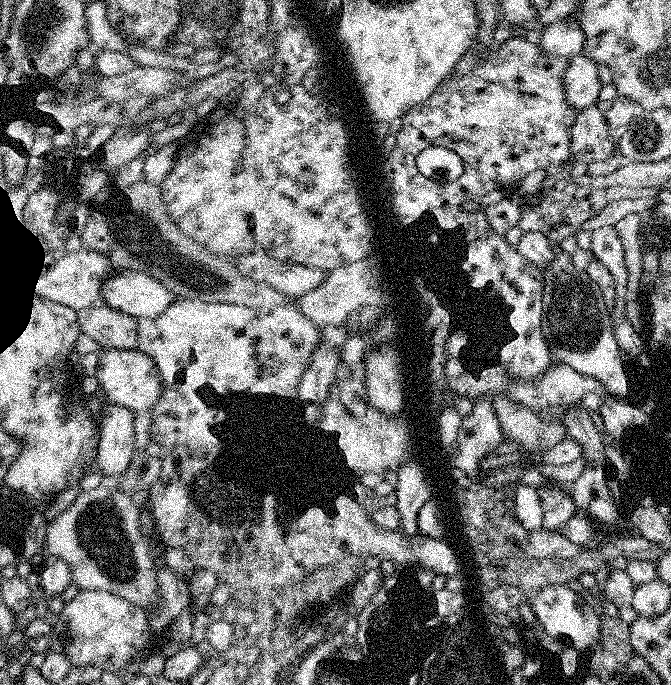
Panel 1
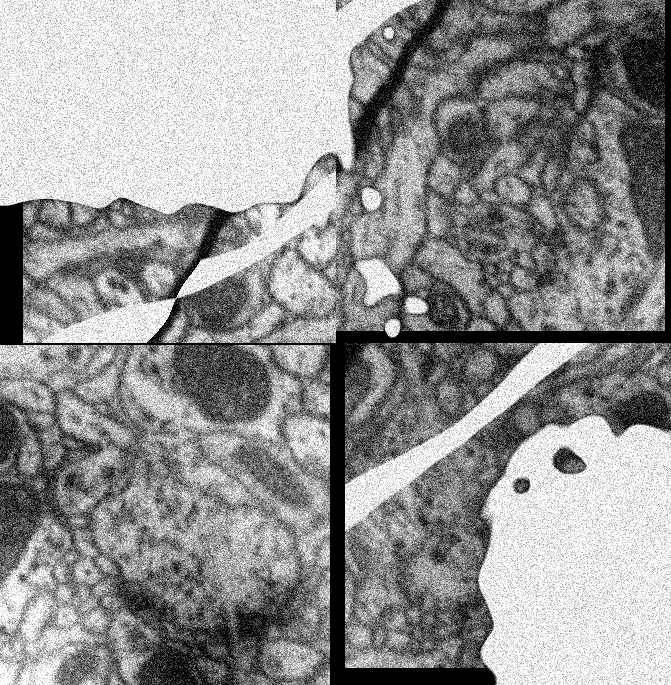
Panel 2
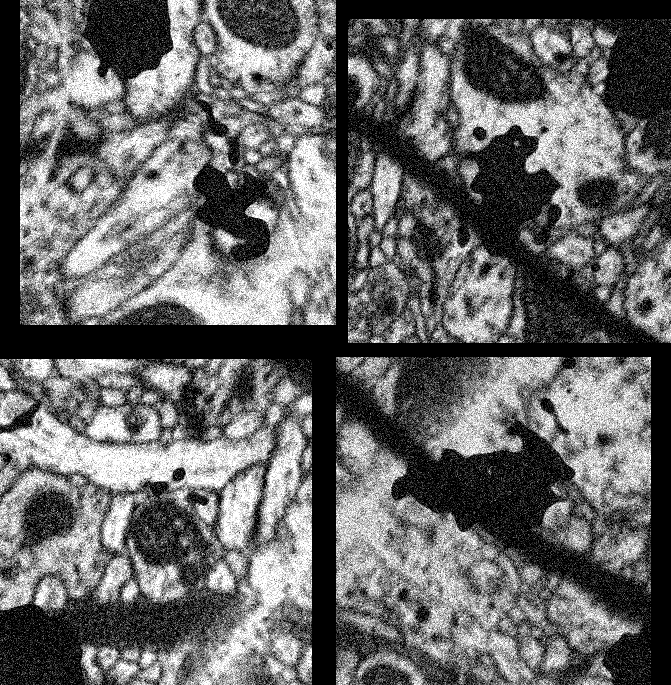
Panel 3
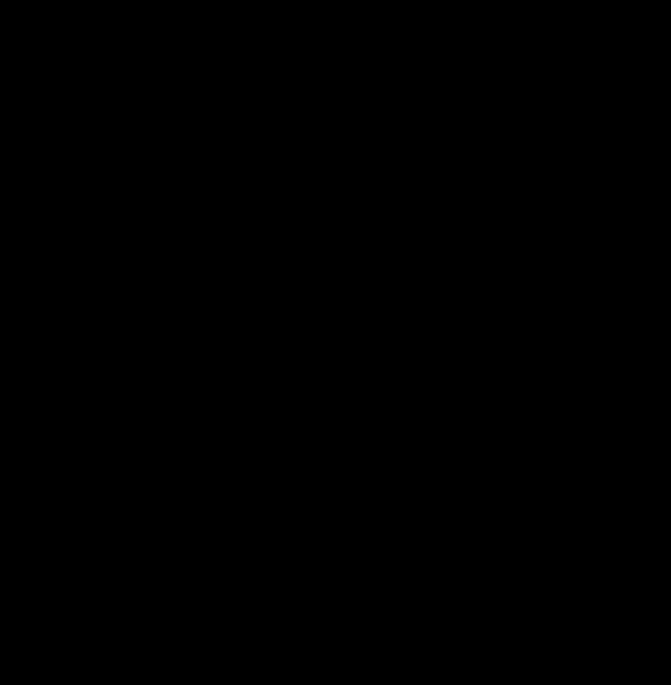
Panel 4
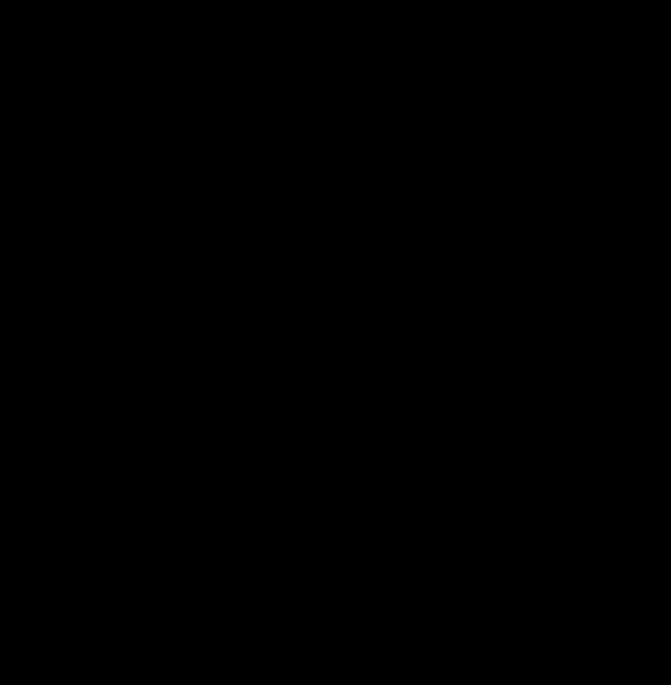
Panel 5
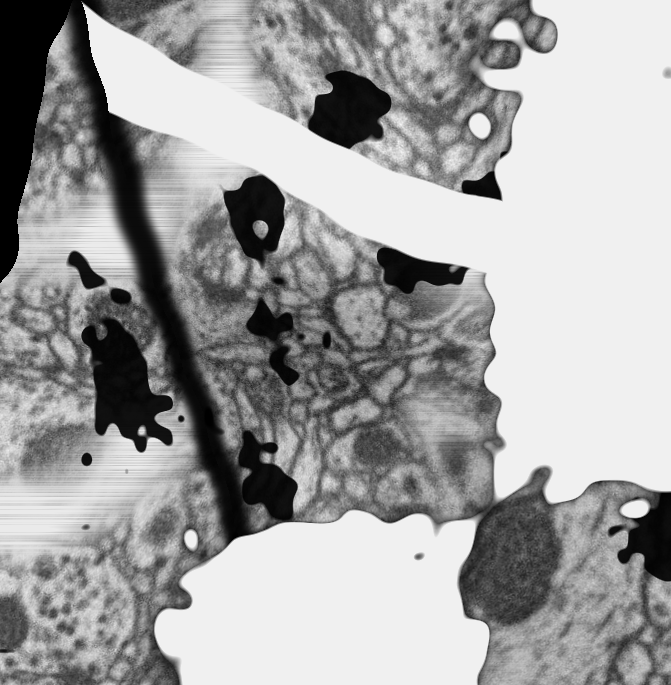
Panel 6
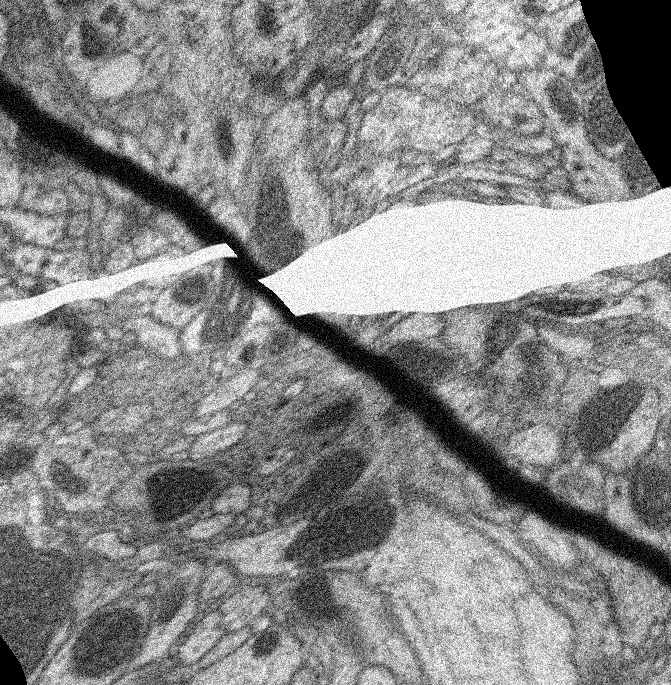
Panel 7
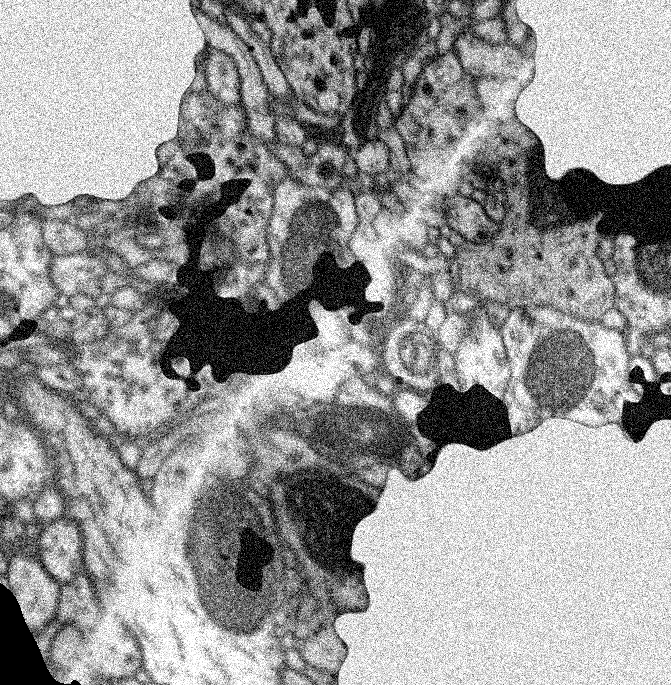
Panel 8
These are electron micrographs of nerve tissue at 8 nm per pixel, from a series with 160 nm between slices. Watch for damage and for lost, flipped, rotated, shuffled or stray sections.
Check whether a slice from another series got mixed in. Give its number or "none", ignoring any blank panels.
7

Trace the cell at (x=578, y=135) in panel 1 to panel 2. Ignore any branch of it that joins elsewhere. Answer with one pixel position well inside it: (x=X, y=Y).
(x=443, y=262)

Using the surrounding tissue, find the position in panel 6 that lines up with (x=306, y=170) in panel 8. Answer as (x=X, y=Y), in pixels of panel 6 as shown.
(x=473, y=153)

